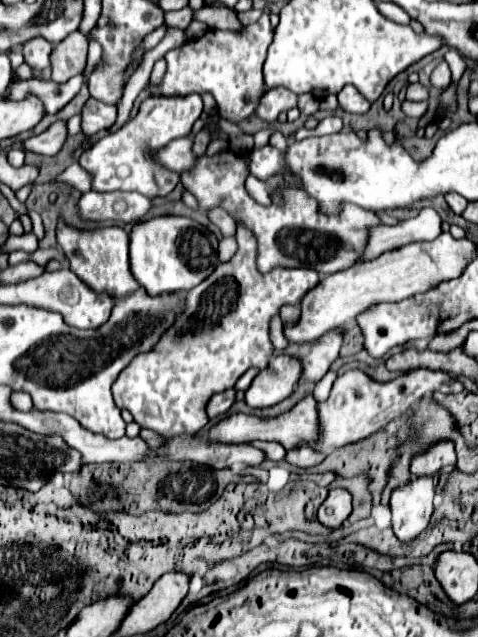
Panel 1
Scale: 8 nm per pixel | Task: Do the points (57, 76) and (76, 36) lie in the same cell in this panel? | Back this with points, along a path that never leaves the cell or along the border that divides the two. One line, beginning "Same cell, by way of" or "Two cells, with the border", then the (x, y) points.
Same cell, by way of (56, 69)

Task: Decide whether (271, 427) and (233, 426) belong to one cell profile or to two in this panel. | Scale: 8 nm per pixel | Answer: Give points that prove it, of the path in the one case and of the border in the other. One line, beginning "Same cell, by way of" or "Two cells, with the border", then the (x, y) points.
Same cell, by way of (252, 428)

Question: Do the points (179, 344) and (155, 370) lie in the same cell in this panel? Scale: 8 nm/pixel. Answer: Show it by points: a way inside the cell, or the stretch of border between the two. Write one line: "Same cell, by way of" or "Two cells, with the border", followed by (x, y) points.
Same cell, by way of (168, 358)

